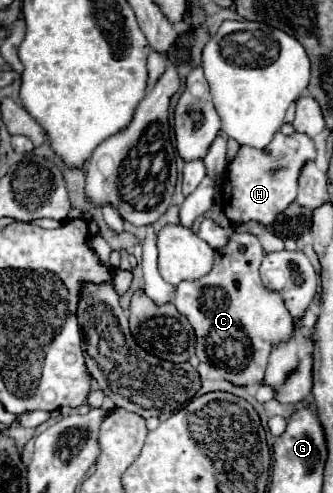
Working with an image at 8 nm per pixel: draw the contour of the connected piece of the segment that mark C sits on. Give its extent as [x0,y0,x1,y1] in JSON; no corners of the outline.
[175,233,295,385]

